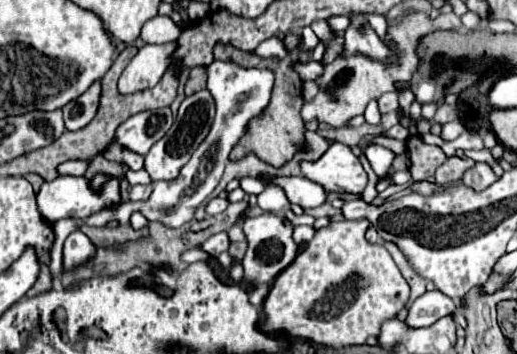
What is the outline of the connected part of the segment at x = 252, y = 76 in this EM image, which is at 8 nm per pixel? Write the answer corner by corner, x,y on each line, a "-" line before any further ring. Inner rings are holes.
213,61
207,67
207,89
211,91
215,105
217,105
217,115
213,121
213,127
207,135
207,139
197,147
197,151
193,153
193,157
189,159
189,163
181,169
179,177
175,181
169,183
161,183
155,181
153,183
153,193
149,199
145,201
125,201
119,205
119,209
105,209
105,213
97,213
97,217
89,217
89,221
69,221
69,219
61,219
55,223
55,241
53,241
53,249
51,249
51,262
49,268
53,279
57,279
62,271
63,244
67,235
77,229
79,225
87,223
87,225
105,225
109,221
119,221
119,223
127,223
131,213
139,211
147,221
157,221
169,229
179,229
185,223
189,223
195,213
197,207
201,203
205,203
211,193
215,191
215,187
219,185
225,165
229,161
229,153
233,149
233,145
241,139
241,133
245,133
245,125
249,121
249,117
255,117
257,113
261,113
261,109
265,109
265,105
269,103
271,97
271,87
273,87
273,73
269,69
241,69
239,65
233,63
225,63
225,61

